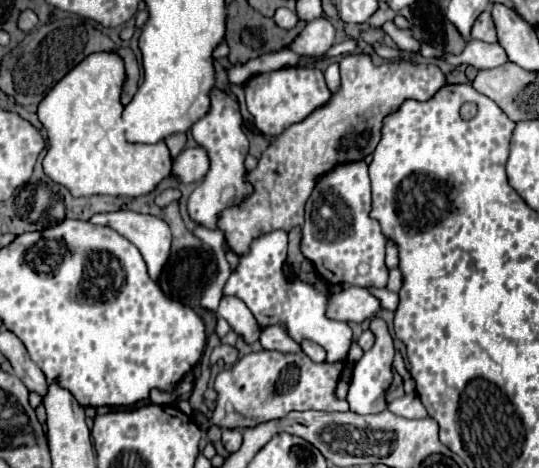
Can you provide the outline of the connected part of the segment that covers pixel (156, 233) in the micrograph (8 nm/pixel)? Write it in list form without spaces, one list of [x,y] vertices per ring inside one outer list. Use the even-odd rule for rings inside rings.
[[[131,210],[95,214],[93,224],[109,226],[129,242],[133,242],[147,262],[149,276],[159,280],[169,254],[171,254],[171,230],[165,220],[149,214],[137,214]]]

